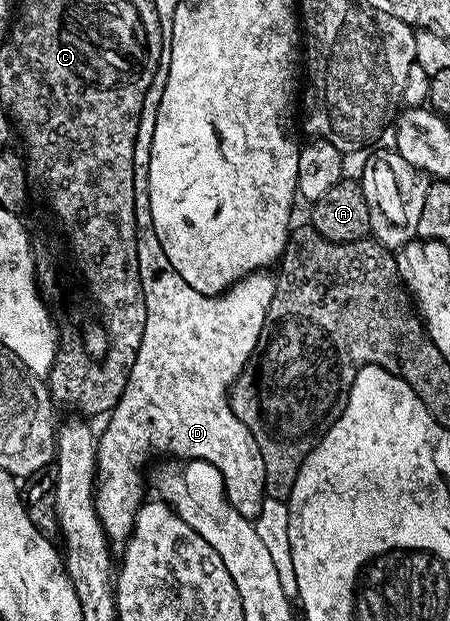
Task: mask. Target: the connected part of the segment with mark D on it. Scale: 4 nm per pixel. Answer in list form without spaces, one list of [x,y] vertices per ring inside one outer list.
[[[160,62],[157,66],[157,74],[153,74],[153,82],[149,82],[149,90],[145,94],[145,102],[141,110],[141,118],[137,126],[137,138],[133,146],[133,190],[135,191],[135,223],[137,225],[137,235],[139,238],[139,273],[141,274],[141,286],[143,287],[143,301],[145,302],[145,334],[141,334],[141,346],[137,350],[137,358],[131,367],[131,373],[127,379],[125,390],[121,394],[121,398],[115,403],[109,415],[106,417],[107,425],[103,428],[103,433],[100,431],[97,436],[95,445],[95,470],[97,479],[95,481],[95,509],[97,510],[97,518],[103,527],[103,533],[106,534],[108,541],[112,545],[122,546],[126,544],[128,538],[131,537],[131,528],[135,525],[135,515],[141,503],[139,495],[143,492],[143,484],[139,481],[139,467],[142,466],[143,460],[147,460],[150,456],[155,456],[158,452],[168,452],[171,456],[180,456],[180,461],[186,462],[189,460],[204,460],[213,466],[217,466],[217,470],[223,479],[223,485],[227,491],[227,501],[237,510],[237,514],[241,514],[246,520],[254,521],[255,516],[259,516],[263,512],[263,504],[265,505],[265,462],[261,462],[261,450],[257,446],[257,442],[253,438],[253,434],[249,430],[249,426],[245,426],[245,422],[241,418],[237,418],[237,414],[233,414],[231,409],[231,401],[229,393],[231,384],[237,377],[243,373],[244,366],[249,362],[249,358],[255,353],[255,347],[259,341],[259,335],[263,329],[263,323],[267,317],[269,310],[269,302],[275,293],[275,276],[270,271],[260,270],[253,272],[249,276],[243,277],[238,284],[232,284],[226,292],[217,296],[206,296],[197,290],[193,290],[193,286],[189,286],[189,282],[185,282],[185,278],[181,278],[181,274],[177,274],[177,270],[173,270],[173,266],[169,262],[169,258],[165,258],[165,254],[161,250],[161,246],[157,242],[157,234],[153,230],[153,218],[151,213],[147,211],[147,191],[149,190],[149,165],[151,165],[151,147],[153,146],[153,126],[157,118],[157,106],[161,102],[161,96],[165,90],[165,78],[169,74],[169,66],[165,62]]]

